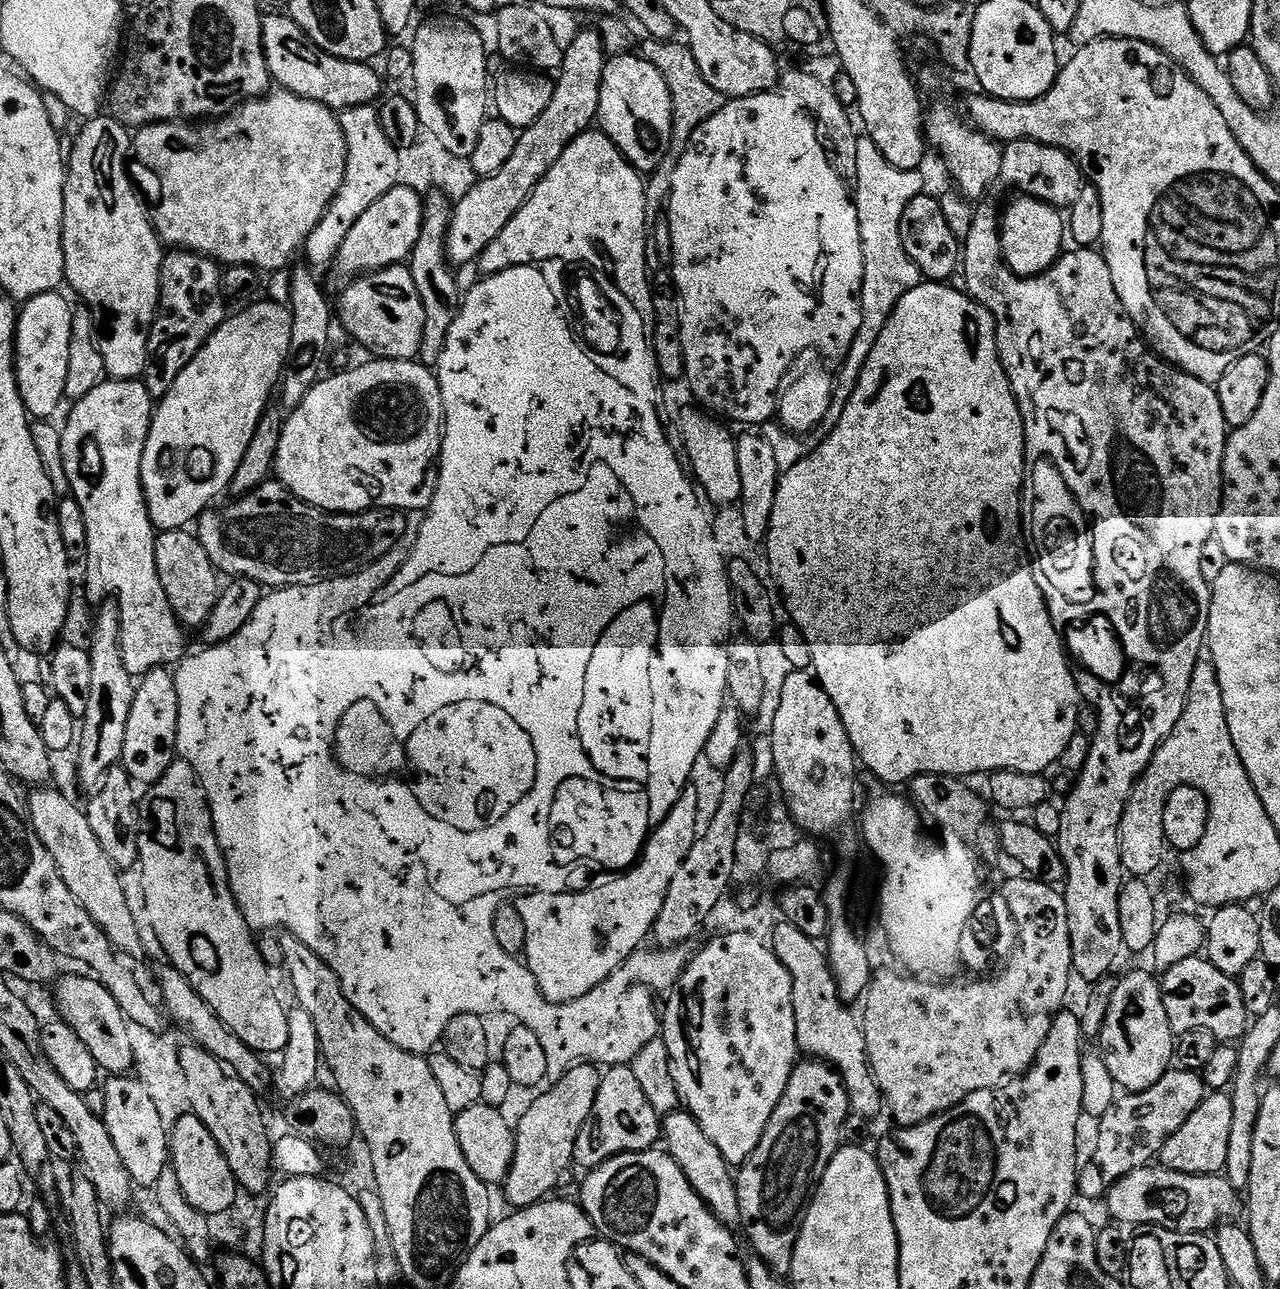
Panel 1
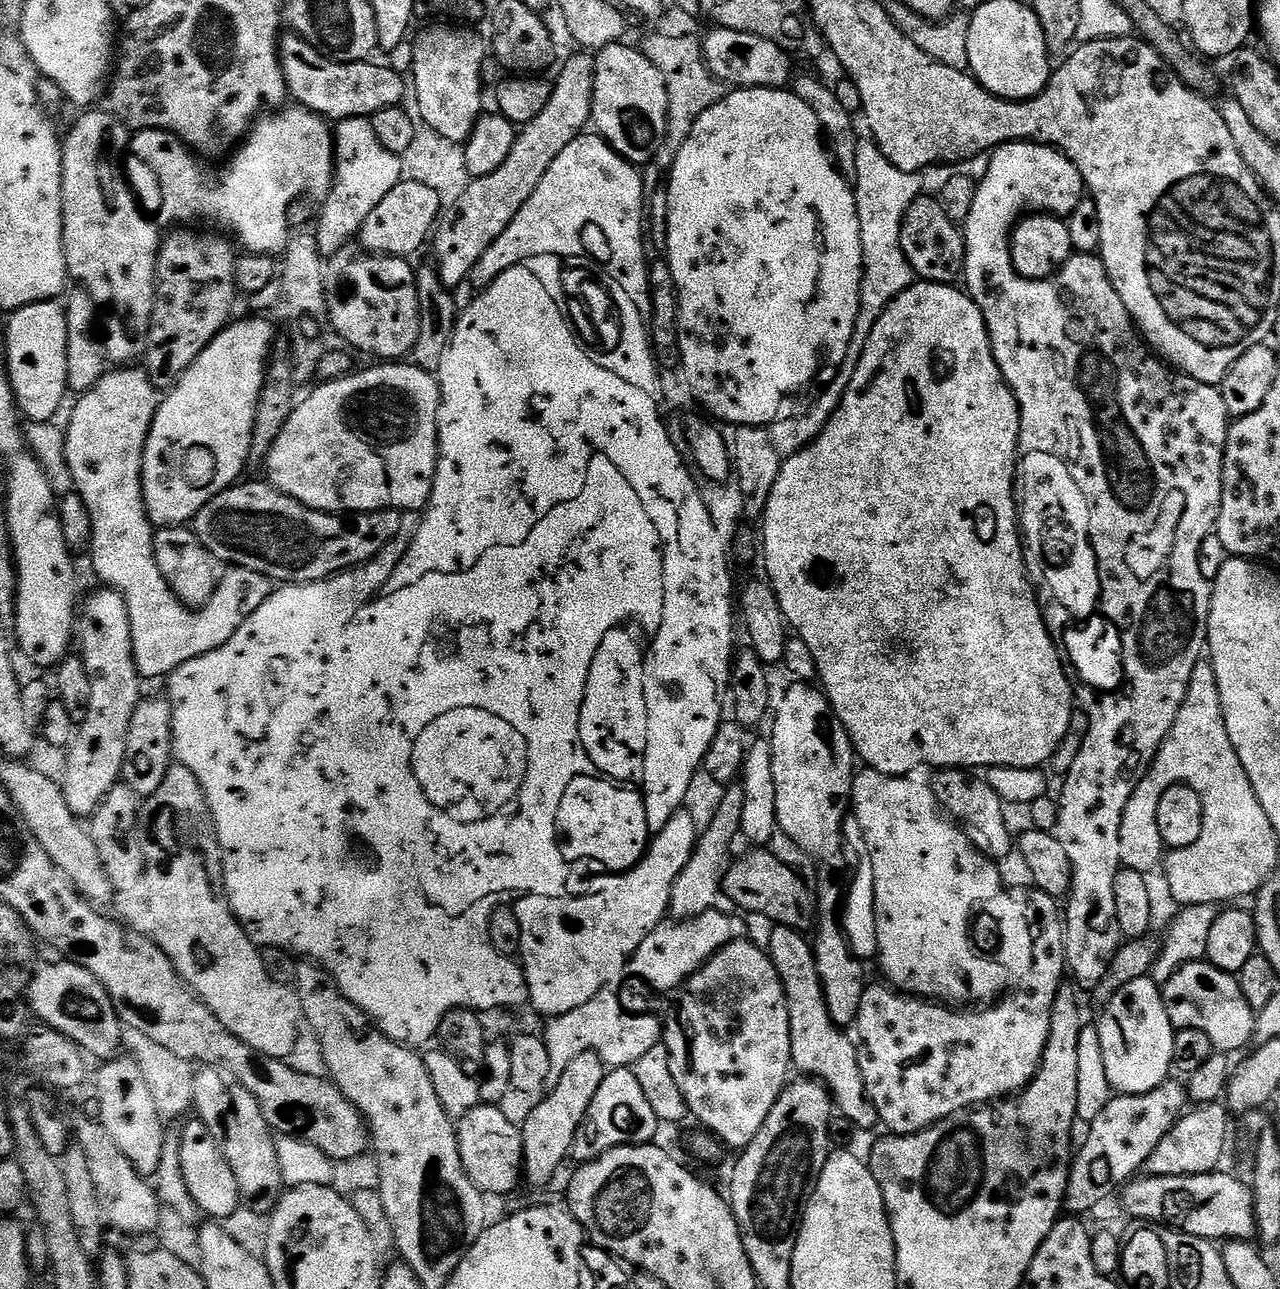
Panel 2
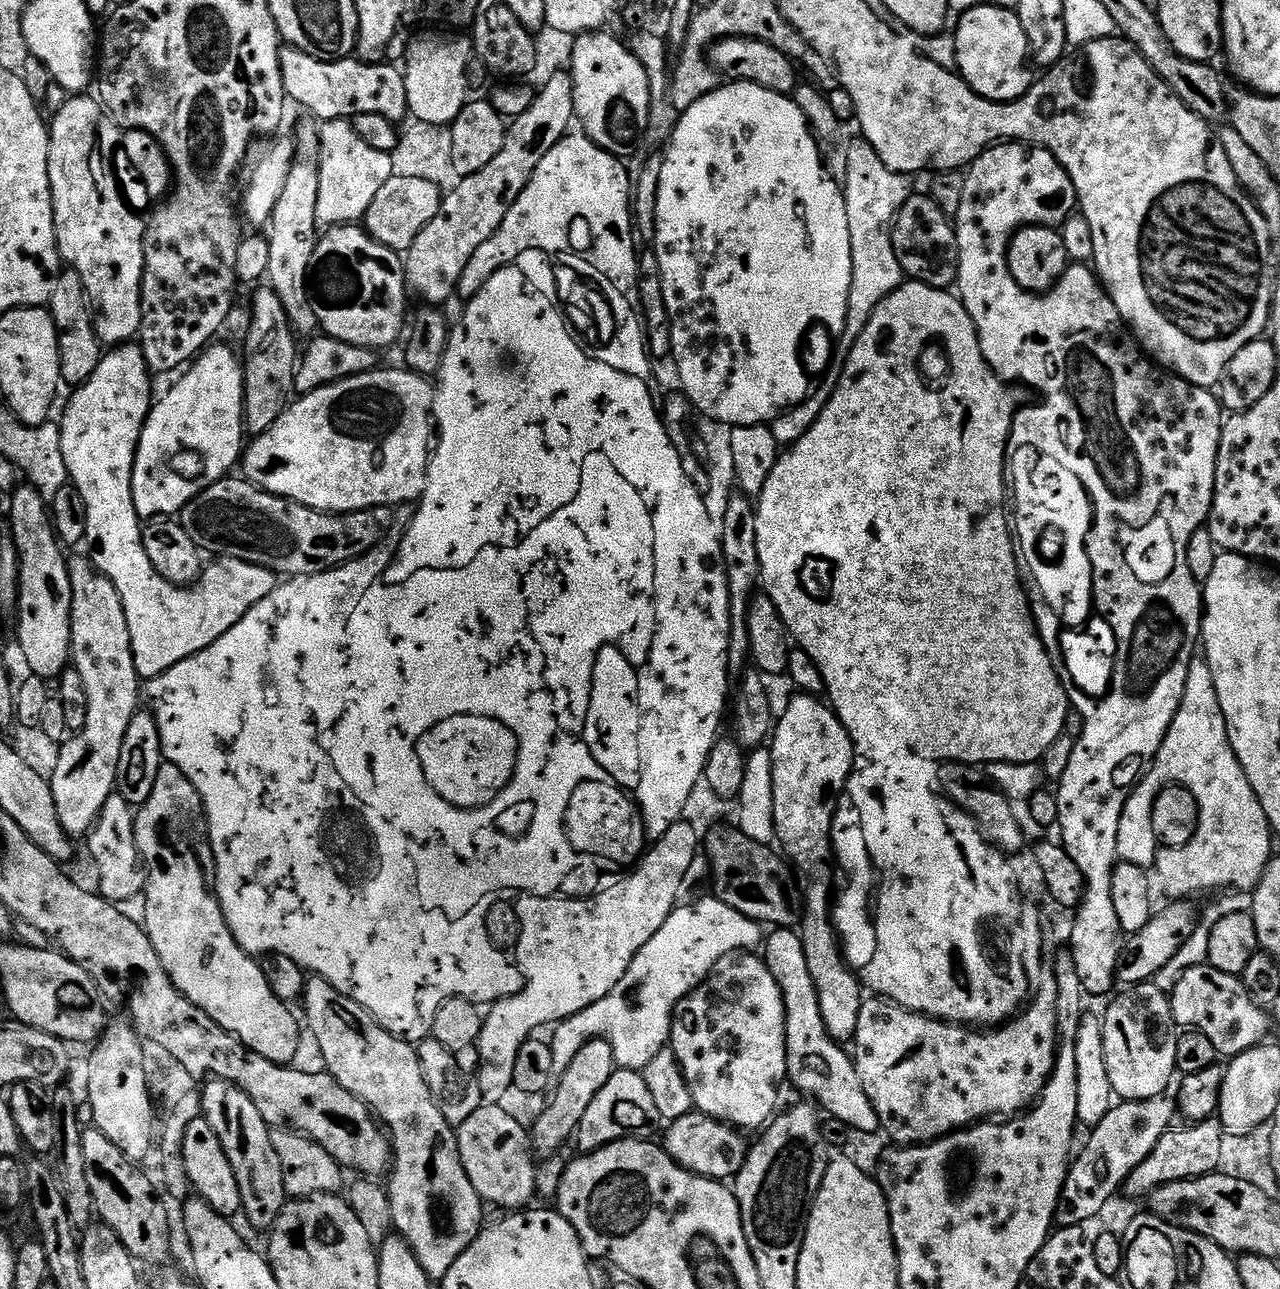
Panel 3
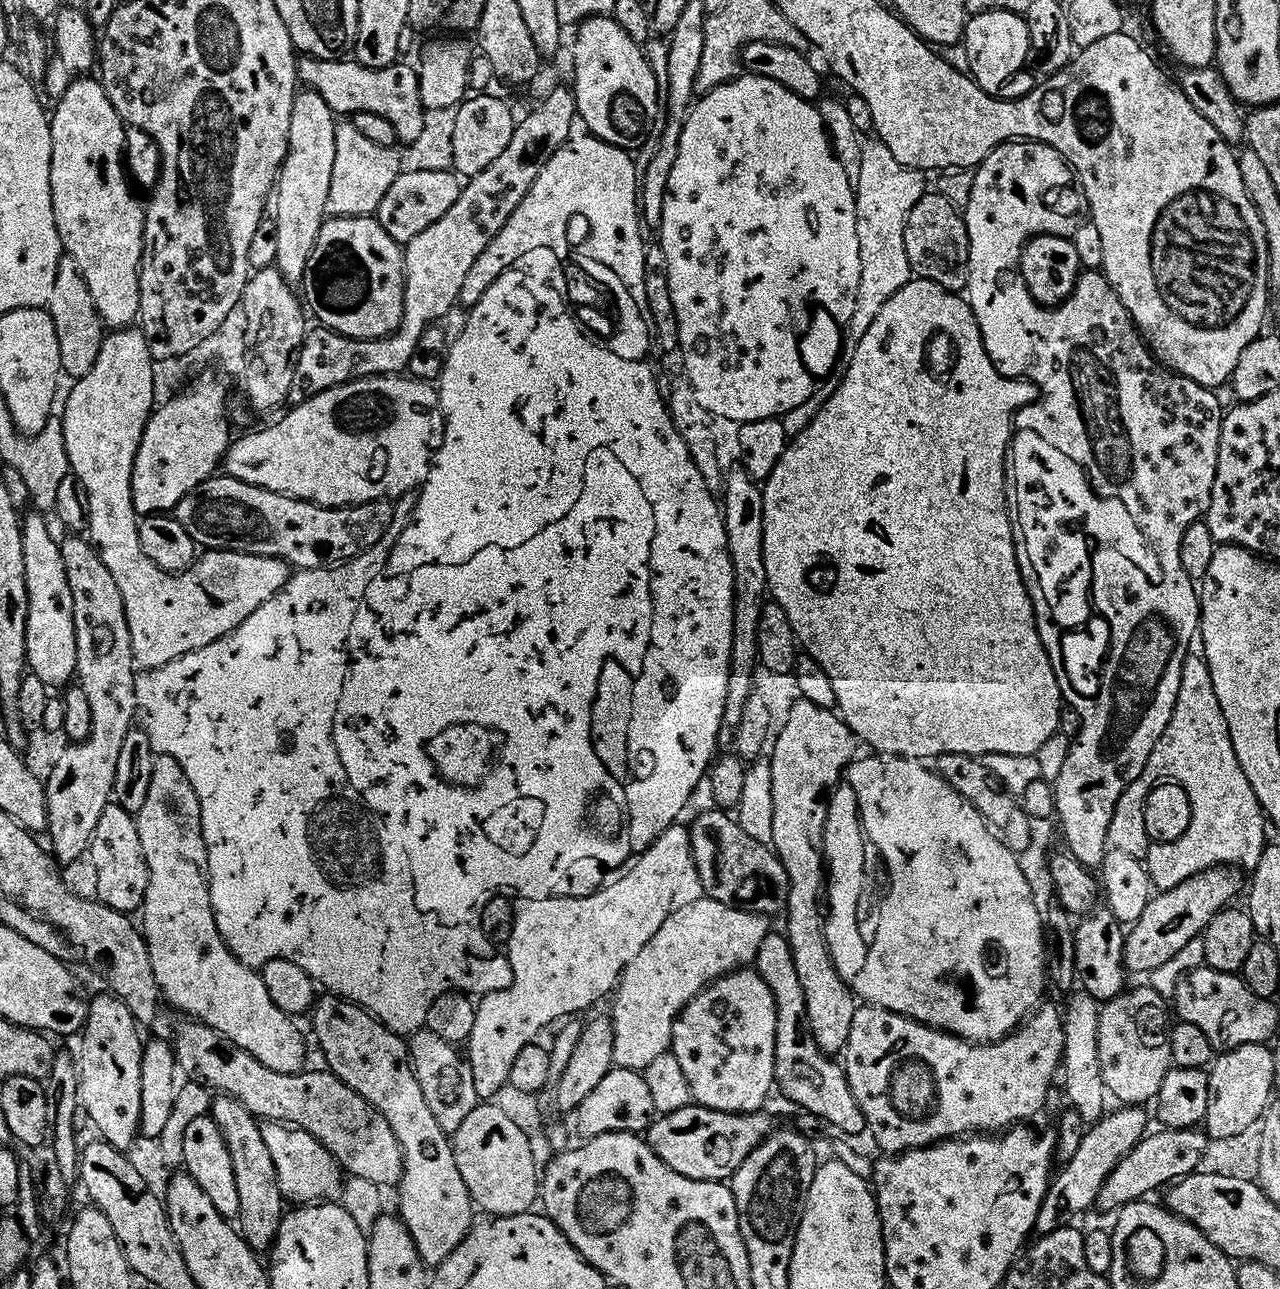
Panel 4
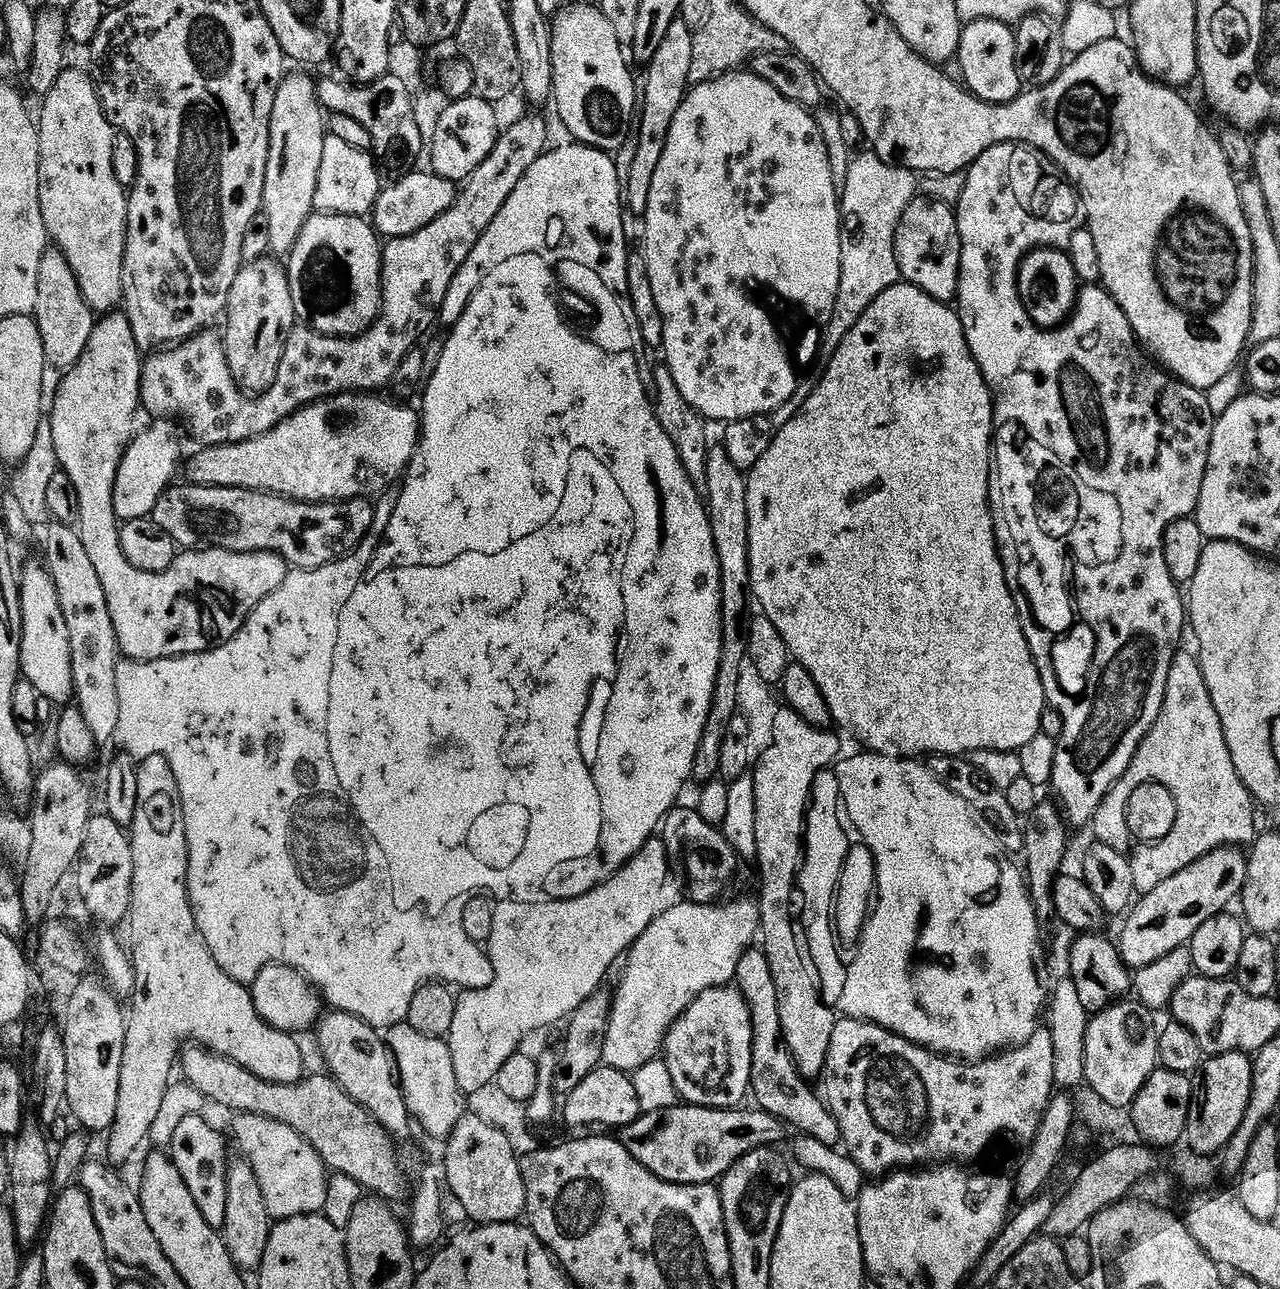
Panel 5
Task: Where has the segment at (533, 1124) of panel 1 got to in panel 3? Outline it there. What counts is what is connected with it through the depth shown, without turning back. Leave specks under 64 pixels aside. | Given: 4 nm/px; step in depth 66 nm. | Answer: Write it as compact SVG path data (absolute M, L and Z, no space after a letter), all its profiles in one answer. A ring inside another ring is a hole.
M605 1038L588 1041L586 1046L578 1051L573 1062L560 1077L558 1090L550 1096L548 1100L550 1102L545 1106L544 1113L537 1118L536 1125L531 1125L532 1146L541 1157L558 1151L567 1140L571 1141L575 1137L576 1129L582 1122L582 1114L586 1114L590 1102L594 1102L594 1097L602 1090L602 1086L606 1086L606 1082L610 1082L617 1067L611 1042Z

